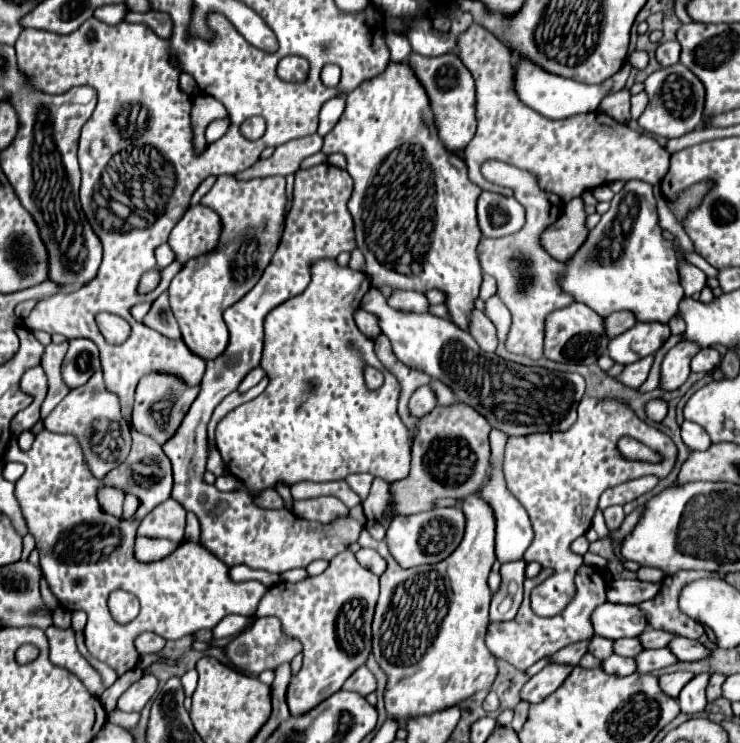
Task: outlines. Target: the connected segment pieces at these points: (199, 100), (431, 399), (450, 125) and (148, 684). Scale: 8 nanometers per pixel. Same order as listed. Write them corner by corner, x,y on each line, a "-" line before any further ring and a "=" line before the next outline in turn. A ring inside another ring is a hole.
208,94
194,96
194,100
192,100
192,130
196,134
198,150
202,150
206,146
204,130
206,130
208,122
212,122
216,118
224,118
224,116
226,116
226,108
222,102
218,102
216,98
212,98
=
420,386
410,398
410,412
418,418
428,414
434,406
436,406
436,394
430,386
=
412,52
408,62
418,72
422,86
426,86
426,92
434,108
440,140
450,152
464,150
466,144
476,134
476,86
474,86
474,78
470,70
462,64
462,60
454,52
436,56
436,58
418,56
=
152,674
142,676
136,684
132,684
118,700
118,706
122,706
122,712
140,712
148,700
156,694
158,684
152,684

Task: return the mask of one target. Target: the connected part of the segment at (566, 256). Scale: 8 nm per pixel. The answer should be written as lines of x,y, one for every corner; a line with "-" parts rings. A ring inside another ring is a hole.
572,198
566,204
566,212
544,232
544,248
560,262
568,262
572,254
588,238
586,226
586,210
582,198

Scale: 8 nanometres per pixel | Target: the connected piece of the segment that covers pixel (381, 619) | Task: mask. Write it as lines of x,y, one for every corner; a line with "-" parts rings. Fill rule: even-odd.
474,492
462,502
462,512
466,516
466,532
460,546
442,562
432,566
414,566
402,568
392,558
388,544
374,540
364,528
358,544
362,548
378,550
380,556
388,562
388,570
380,576
380,598
376,606
376,618
372,624
372,654
380,668
388,676
384,706
388,718
404,724
410,718
430,716
446,708
458,706
480,690
490,690
498,674
498,658
486,648
484,634
490,624
488,610
492,592
488,588
488,574
496,560
494,556
494,538
496,538
496,516
494,510
484,498

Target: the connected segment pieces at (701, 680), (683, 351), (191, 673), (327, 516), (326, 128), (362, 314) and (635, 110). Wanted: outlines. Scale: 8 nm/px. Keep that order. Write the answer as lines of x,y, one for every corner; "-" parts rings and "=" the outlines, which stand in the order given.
694,676
682,688
678,702
680,702
680,710
684,714
696,714
696,712
702,712
706,708
706,696
704,696
706,682
708,682
708,676
=
680,340
662,360
662,380
660,386
664,390
676,390
682,386
690,374
692,358
702,350
698,342
=
188,670
188,672
182,676
182,686
184,686
186,696
192,696
192,694
194,694
196,684
198,684
198,672
196,672
196,670
=
333,496
310,498
310,500
292,500
292,514
304,520
316,520
320,523
330,523
340,516
346,516
349,509
=
340,92
340,94
336,94
334,98
330,98
322,106
322,110
320,110
320,126
318,126
318,134
320,136
326,136
334,128
334,124
340,120
340,116
344,112
346,98
348,98
348,94
346,92
=
358,310
354,314
354,320
359,330
369,338
376,339
381,334
378,318
366,310
=
640,92
640,94
632,96
632,118
634,118
634,120
644,112
646,104
648,104
648,96
646,96
646,92

